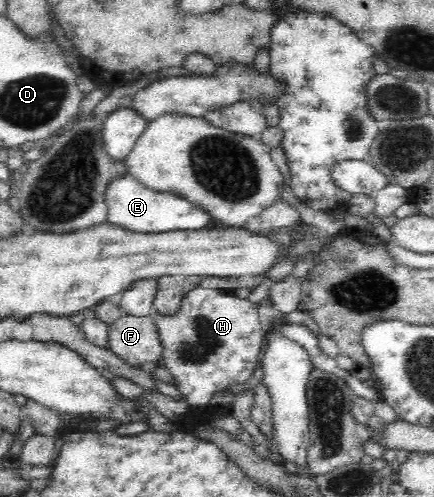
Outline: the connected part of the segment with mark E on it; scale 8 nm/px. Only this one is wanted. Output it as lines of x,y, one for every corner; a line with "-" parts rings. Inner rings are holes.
130,173
123,176
114,175
109,186
107,186
105,202
108,208
107,221
135,232
193,231
214,224
211,213
205,207
201,207
199,203
193,203
181,195
171,193
171,191
153,190
151,187
140,183

